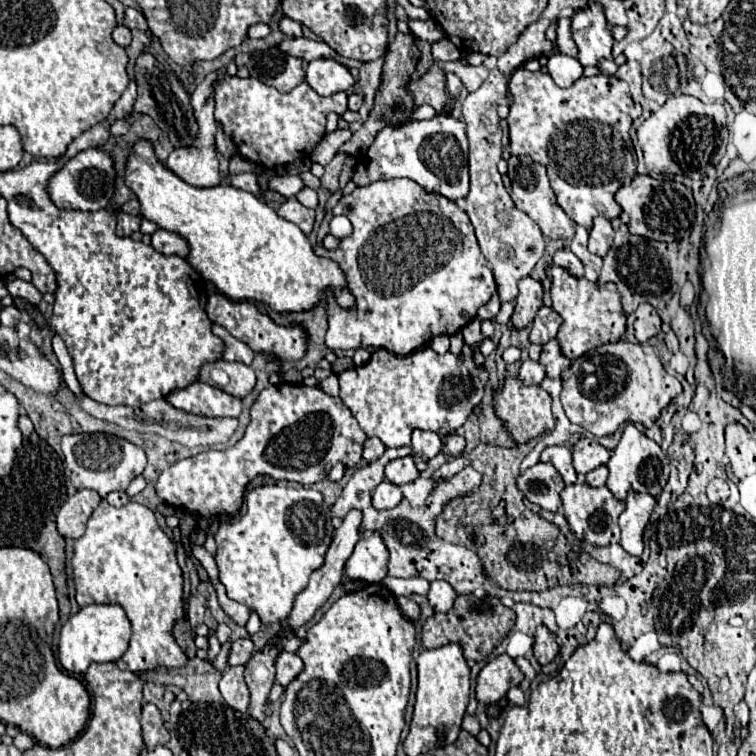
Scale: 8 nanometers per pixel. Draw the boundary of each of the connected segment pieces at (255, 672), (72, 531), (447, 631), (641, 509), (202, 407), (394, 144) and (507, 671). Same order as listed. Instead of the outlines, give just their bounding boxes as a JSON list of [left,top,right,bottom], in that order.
[[246,649,278,721],[56,489,100,539],[422,595,514,661],[620,491,656,555],[166,381,242,417],[352,113,468,201],[476,653,524,705]]

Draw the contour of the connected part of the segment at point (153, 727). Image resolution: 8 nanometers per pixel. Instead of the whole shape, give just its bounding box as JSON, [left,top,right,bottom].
[142,703,170,751]

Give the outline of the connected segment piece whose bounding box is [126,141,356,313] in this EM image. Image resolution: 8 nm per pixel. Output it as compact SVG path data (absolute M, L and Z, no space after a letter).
M138 141L130 151L126 165L126 185L136 193L142 205L142 215L158 223L162 229L180 233L190 245L190 265L230 299L256 299L270 305L276 313L296 313L320 307L326 299L326 291L332 289L332 295L340 307L356 307L356 299L348 291L346 275L340 265L332 259L318 257L308 237L294 223L278 217L274 209L270 209L262 199L254 197L252 193L236 189L232 185L218 185L208 189L188 185L156 159L148 141Z

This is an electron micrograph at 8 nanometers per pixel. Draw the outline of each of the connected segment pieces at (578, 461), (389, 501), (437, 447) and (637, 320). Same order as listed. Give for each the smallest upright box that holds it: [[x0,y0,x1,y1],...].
[[572,439,610,475],[372,481,402,511],[412,431,444,461],[634,303,660,343]]

